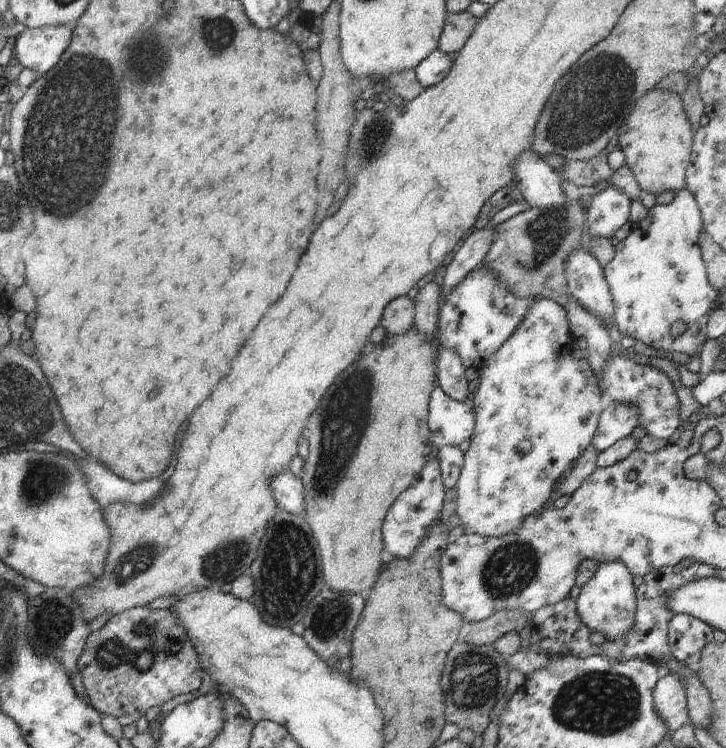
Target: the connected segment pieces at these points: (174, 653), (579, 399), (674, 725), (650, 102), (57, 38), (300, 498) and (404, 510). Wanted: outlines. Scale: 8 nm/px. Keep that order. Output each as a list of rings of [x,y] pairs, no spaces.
[[[135,607],[124,613],[114,615],[100,630],[91,632],[86,640],[84,651],[77,663],[82,676],[82,684],[90,699],[91,706],[98,712],[113,716],[121,727],[136,723],[154,706],[163,706],[181,694],[199,690],[203,669],[199,657],[187,631],[179,623],[179,617],[171,610],[149,610]]]
[[[538,298],[526,312],[517,330],[506,340],[506,343],[492,356],[485,367],[480,369],[480,386],[476,397],[472,401],[473,412],[477,418],[475,432],[470,442],[470,449],[463,454],[464,463],[455,485],[456,506],[455,511],[460,516],[461,526],[465,533],[475,533],[483,536],[502,537],[516,531],[526,516],[541,510],[549,500],[550,494],[556,489],[556,484],[565,476],[565,472],[572,468],[573,464],[583,454],[585,449],[591,446],[592,438],[599,424],[600,414],[604,408],[603,397],[599,389],[597,377],[586,359],[577,359],[571,355],[575,339],[570,331],[570,324],[565,308],[551,299]]]
[[[671,673],[662,674],[652,692],[656,715],[672,732],[686,724],[692,724],[685,693],[682,682]]]
[[[650,90],[638,100],[631,116],[620,124],[618,143],[625,155],[625,164],[634,173],[641,189],[657,195],[685,189],[685,173],[691,158],[694,132],[691,130],[678,94]]]
[[[50,26],[25,29],[13,43],[13,62],[44,75],[60,61],[68,49],[72,26]]]
[[[290,470],[281,471],[271,478],[269,488],[280,508],[291,514],[304,514],[304,488],[300,477]]]
[[[429,459],[420,473],[416,474],[406,492],[402,492],[386,512],[381,531],[386,559],[409,558],[421,539],[425,538],[427,529],[435,521],[440,520],[446,488],[437,460]]]

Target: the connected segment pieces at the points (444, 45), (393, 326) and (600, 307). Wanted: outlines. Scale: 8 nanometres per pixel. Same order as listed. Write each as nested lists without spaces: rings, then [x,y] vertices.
[[[468,11],[448,13],[442,28],[438,49],[443,54],[455,57],[473,34],[477,20],[478,18]]]
[[[407,296],[392,300],[384,310],[381,325],[388,335],[402,335],[415,326],[415,302]]]
[[[581,244],[569,255],[565,276],[570,296],[581,306],[605,324],[613,318],[613,301],[603,267]]]

